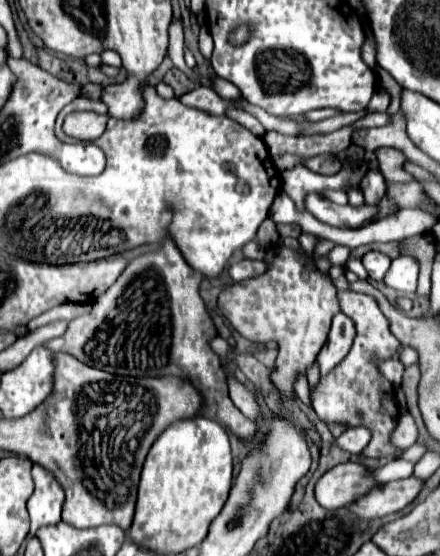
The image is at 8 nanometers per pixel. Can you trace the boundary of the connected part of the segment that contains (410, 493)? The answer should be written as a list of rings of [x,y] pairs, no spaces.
[[[410,475],[406,479],[398,479],[398,481],[390,481],[386,485],[374,487],[370,493],[356,499],[348,507],[352,513],[356,513],[362,519],[376,519],[382,515],[402,511],[408,503],[416,499],[422,487],[424,487],[424,481]]]

